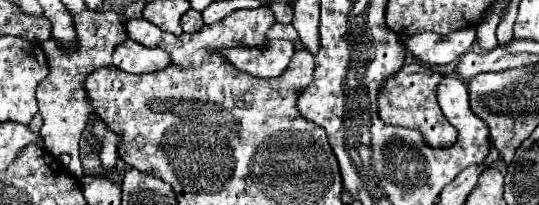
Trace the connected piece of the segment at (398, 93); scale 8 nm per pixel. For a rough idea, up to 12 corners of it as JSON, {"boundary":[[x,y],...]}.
{"boundary":[[403,65],[377,99],[379,117],[451,147],[457,129],[437,103],[441,73]]}

